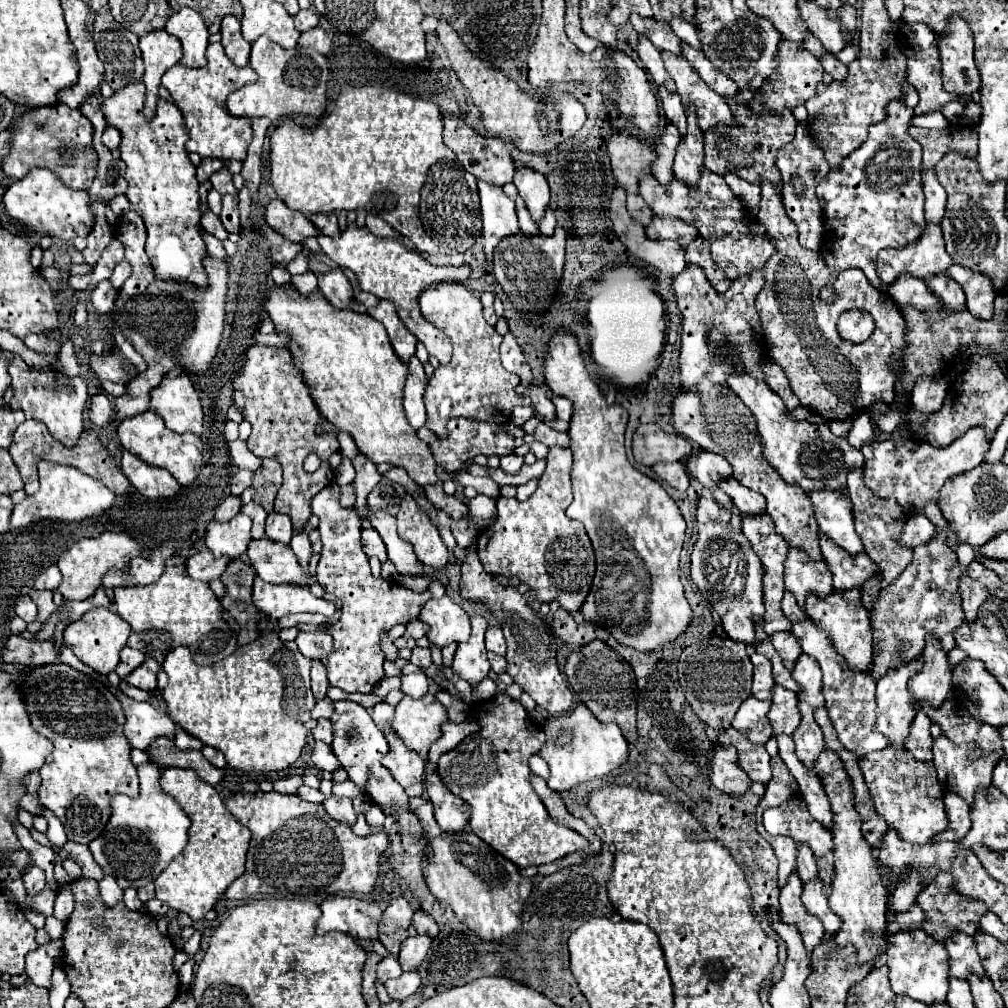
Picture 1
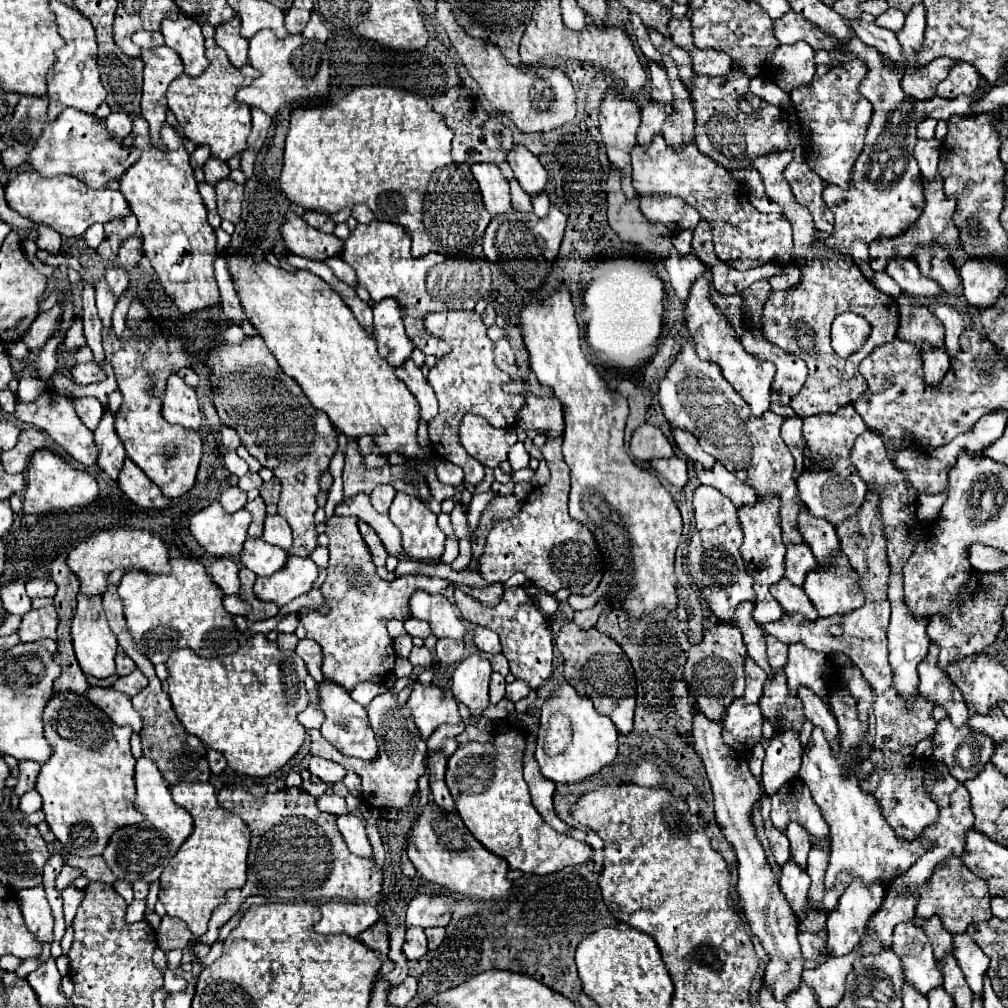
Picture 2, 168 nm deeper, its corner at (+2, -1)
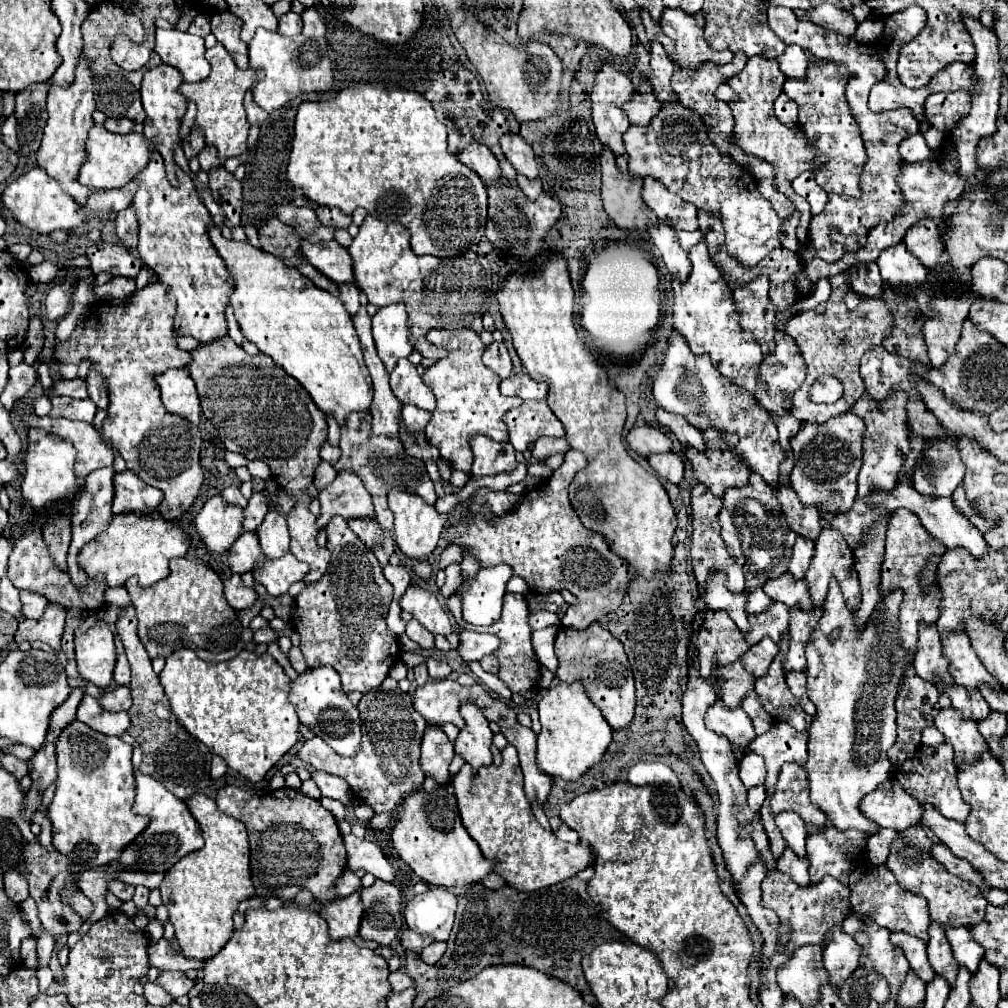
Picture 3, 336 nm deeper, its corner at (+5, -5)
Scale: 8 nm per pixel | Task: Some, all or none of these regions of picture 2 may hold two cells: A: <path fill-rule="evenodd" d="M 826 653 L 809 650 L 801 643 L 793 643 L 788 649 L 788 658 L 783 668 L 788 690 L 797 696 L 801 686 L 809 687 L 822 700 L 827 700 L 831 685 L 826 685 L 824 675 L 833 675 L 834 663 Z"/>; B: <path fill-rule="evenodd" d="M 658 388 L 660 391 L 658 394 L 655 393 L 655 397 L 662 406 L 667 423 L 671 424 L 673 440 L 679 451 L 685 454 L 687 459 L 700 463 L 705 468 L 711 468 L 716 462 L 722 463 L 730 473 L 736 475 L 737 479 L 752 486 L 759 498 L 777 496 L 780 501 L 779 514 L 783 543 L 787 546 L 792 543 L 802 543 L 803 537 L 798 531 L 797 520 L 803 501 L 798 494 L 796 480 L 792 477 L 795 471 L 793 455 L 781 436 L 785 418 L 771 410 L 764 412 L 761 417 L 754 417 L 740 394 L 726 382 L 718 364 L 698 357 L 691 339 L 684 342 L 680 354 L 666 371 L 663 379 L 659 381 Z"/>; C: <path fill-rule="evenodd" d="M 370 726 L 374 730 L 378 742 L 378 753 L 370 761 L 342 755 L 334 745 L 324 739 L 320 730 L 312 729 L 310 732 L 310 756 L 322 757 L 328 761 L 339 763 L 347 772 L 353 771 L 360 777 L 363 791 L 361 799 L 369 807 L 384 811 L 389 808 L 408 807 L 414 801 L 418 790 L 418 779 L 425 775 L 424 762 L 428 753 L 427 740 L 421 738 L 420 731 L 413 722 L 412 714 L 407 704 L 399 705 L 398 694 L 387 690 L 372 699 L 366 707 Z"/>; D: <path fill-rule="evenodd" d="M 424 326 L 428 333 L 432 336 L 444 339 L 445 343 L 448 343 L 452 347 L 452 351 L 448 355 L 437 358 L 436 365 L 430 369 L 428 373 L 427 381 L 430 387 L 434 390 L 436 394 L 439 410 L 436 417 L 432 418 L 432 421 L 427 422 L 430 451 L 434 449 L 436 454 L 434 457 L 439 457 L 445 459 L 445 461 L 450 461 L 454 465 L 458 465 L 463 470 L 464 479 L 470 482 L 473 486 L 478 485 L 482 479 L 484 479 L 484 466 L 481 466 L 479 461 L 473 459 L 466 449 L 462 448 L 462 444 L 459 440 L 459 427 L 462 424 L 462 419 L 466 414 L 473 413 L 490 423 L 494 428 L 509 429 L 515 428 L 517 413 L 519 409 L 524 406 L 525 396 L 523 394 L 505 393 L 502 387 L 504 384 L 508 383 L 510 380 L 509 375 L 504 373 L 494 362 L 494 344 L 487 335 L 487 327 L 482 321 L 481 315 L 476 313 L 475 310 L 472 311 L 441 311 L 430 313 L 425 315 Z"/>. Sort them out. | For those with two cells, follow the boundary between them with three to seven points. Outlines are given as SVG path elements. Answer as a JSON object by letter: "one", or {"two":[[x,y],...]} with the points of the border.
{"A":"one","B":{"two":[[671,426],[679,426],[687,430],[717,461]]},"C":"one","D":"one"}

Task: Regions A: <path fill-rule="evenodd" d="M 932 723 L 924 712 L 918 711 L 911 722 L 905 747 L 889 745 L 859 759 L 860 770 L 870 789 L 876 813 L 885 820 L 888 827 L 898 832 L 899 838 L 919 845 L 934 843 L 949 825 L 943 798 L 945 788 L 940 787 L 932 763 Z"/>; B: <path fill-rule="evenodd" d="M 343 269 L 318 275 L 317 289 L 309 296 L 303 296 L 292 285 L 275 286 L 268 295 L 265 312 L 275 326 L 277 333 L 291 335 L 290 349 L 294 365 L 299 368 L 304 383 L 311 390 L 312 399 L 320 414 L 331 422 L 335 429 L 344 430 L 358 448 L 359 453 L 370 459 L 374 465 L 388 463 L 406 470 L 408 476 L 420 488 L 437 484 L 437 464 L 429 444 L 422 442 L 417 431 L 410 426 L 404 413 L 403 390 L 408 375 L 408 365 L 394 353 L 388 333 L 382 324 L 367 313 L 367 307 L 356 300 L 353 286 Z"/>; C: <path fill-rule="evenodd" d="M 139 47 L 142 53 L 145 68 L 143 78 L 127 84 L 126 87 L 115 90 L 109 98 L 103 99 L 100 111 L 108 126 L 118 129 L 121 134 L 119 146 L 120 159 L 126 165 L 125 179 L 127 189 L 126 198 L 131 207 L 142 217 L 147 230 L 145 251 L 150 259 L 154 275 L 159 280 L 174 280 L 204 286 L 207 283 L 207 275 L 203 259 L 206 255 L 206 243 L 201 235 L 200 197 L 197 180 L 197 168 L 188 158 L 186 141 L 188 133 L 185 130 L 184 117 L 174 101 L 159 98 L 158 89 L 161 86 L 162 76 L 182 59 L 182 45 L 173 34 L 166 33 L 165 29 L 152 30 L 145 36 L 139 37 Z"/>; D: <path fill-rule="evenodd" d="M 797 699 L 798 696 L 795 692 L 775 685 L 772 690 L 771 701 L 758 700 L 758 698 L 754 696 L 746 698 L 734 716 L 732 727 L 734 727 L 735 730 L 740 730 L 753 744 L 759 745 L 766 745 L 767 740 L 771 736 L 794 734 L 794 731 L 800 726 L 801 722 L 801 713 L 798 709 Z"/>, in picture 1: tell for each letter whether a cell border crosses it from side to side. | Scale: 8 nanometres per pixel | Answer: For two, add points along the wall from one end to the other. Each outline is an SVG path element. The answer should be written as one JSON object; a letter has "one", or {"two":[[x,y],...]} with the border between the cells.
{"A":{"two":[[904,749],[919,761],[931,763]]},"B":{"two":[[320,291],[331,305],[366,313]]},"C":{"two":[[141,78],[144,85],[142,112],[150,118],[155,112],[156,101],[159,98]]},"D":{"two":[[771,701],[766,717],[771,725],[772,735]]}}

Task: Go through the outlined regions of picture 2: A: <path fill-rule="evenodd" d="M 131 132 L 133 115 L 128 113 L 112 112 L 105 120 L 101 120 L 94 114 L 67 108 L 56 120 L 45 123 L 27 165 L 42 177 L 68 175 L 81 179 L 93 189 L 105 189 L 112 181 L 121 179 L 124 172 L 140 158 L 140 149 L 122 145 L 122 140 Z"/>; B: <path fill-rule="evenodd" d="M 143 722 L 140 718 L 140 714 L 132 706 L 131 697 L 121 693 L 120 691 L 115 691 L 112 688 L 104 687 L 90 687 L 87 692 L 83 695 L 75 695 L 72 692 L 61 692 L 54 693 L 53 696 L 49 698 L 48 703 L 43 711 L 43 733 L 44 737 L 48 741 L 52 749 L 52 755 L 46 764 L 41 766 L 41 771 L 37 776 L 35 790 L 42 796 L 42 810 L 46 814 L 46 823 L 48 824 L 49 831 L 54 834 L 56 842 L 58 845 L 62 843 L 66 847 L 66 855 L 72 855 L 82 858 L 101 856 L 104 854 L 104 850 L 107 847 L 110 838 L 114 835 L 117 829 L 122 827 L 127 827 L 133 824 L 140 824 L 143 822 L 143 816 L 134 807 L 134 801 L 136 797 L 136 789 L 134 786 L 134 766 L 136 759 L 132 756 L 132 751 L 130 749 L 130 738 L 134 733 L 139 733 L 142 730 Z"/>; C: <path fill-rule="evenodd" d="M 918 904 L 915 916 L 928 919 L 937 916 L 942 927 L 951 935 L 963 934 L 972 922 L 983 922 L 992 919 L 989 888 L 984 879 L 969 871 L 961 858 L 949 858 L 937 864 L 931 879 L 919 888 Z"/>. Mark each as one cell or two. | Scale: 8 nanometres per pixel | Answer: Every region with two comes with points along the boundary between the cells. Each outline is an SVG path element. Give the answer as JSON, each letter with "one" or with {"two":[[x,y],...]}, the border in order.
{"A":{"two":[[103,120],[104,125],[121,140]]},"B":{"two":[[85,694],[112,721],[121,726],[128,726],[133,731]]},"C":"one"}

